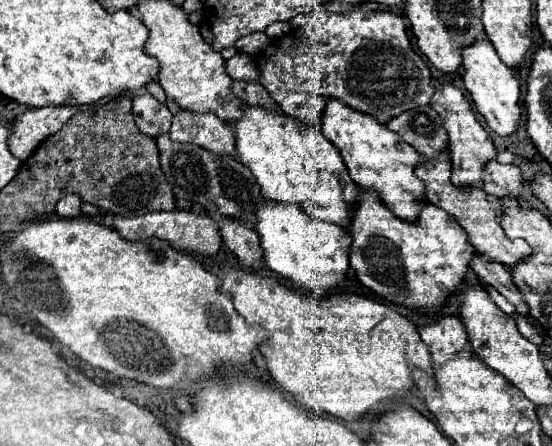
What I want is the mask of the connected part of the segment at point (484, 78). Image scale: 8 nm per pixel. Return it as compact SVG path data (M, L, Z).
M487 39L475 41L469 49L463 49L463 73L461 75L477 111L485 117L487 125L501 137L513 135L521 119L521 105L519 105L521 87L513 75L513 69L503 65L503 61L499 59L499 55L495 53L493 45Z

